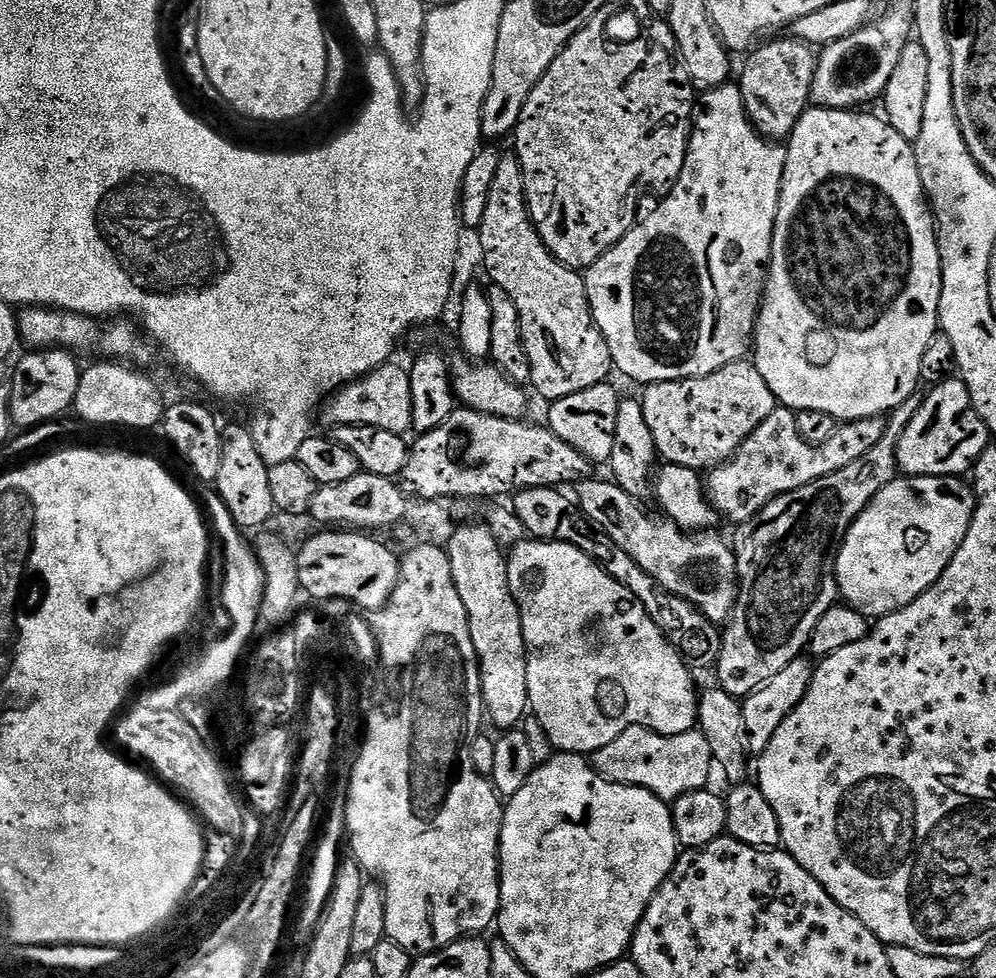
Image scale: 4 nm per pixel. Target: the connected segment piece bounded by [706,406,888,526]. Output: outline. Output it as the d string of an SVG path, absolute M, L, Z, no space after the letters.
M777 406L770 414L770 418L766 418L766 422L762 422L762 426L758 426L758 430L754 430L754 434L750 434L750 438L746 438L742 446L738 446L738 450L725 464L719 464L707 473L708 498L723 519L725 516L726 519L733 520L733 525L739 526L754 518L767 504L774 502L774 498L790 494L790 490L798 490L818 478L826 478L826 474L834 474L834 470L842 470L845 466L858 462L858 458L864 457L873 446L878 446L878 442L882 442L882 434L886 434L887 429L888 422L883 416L858 418L841 423L831 438L821 445L814 445L806 438L802 438L802 434L798 432L796 413L790 408Z

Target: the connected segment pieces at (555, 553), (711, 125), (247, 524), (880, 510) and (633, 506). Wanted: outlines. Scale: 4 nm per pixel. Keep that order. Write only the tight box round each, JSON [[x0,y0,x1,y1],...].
[[507,538,700,754],[583,82,788,386],[214,424,276,529],[836,476,976,617],[574,479,740,626]]

